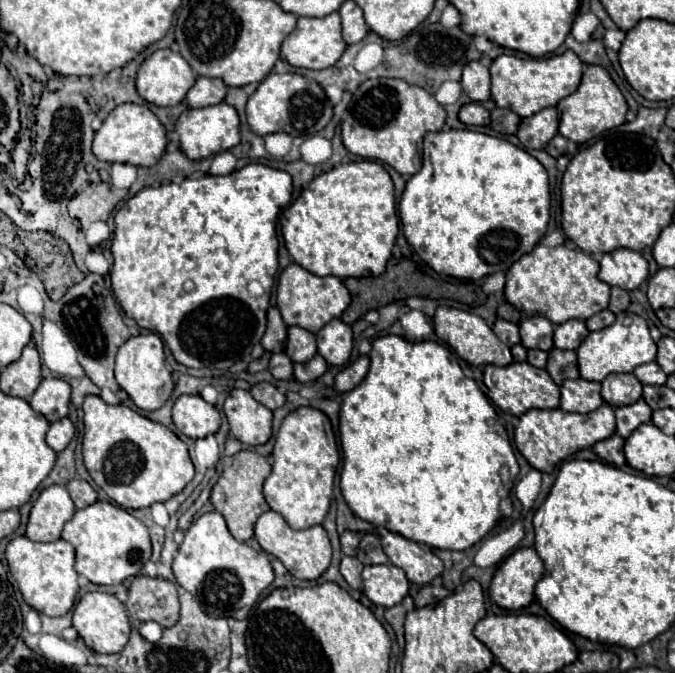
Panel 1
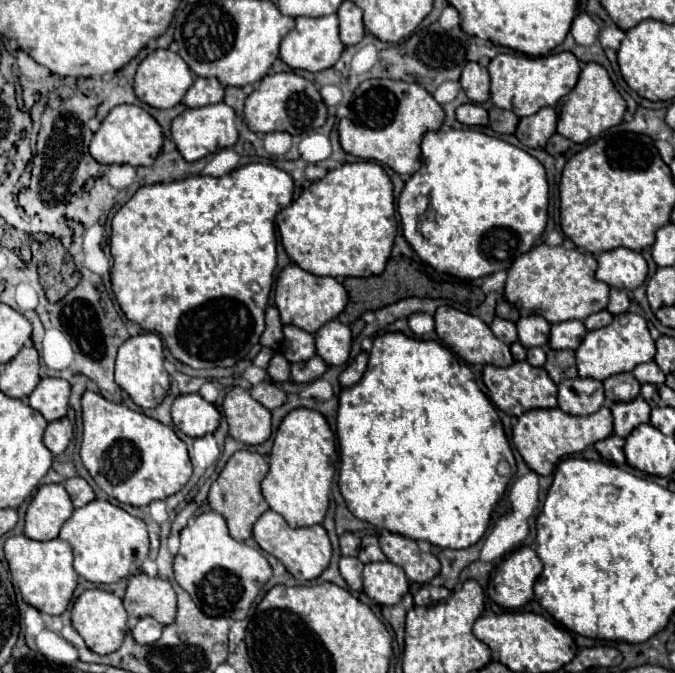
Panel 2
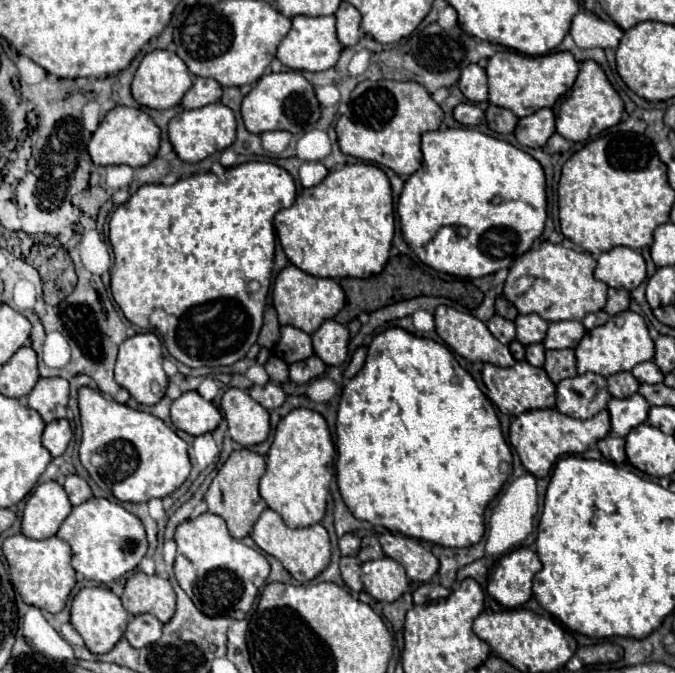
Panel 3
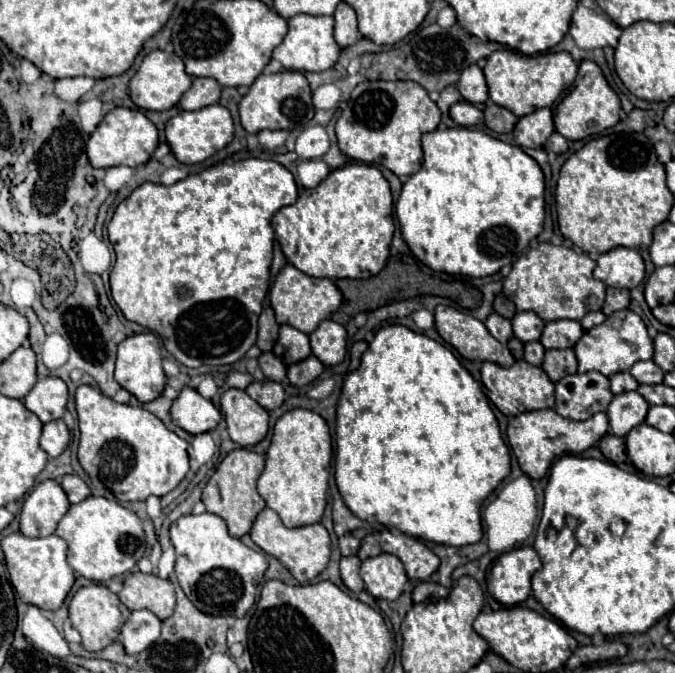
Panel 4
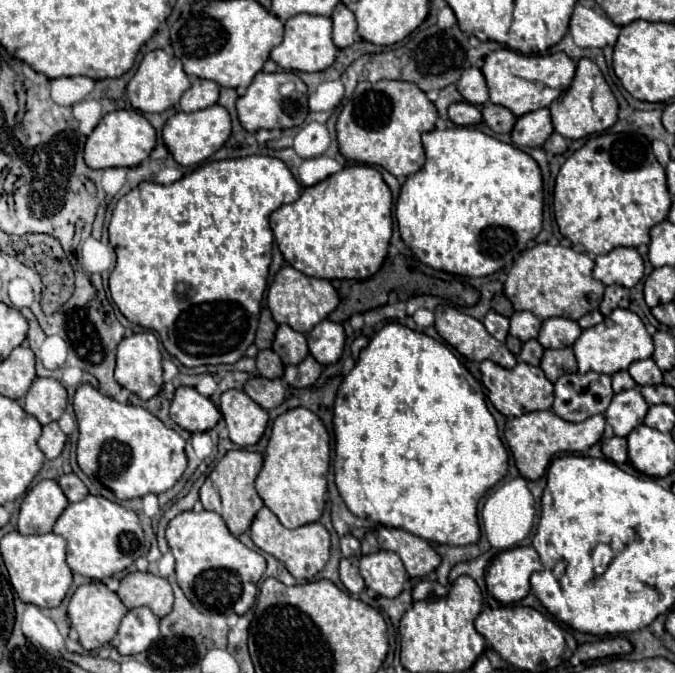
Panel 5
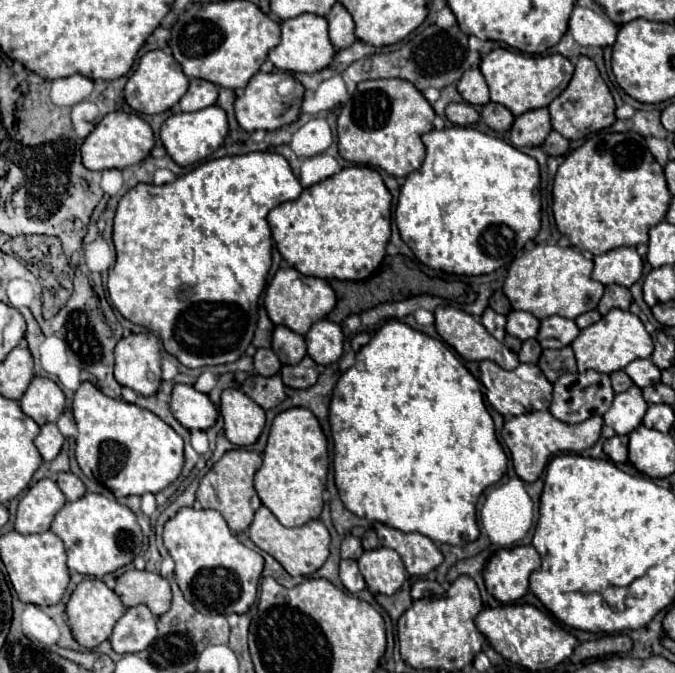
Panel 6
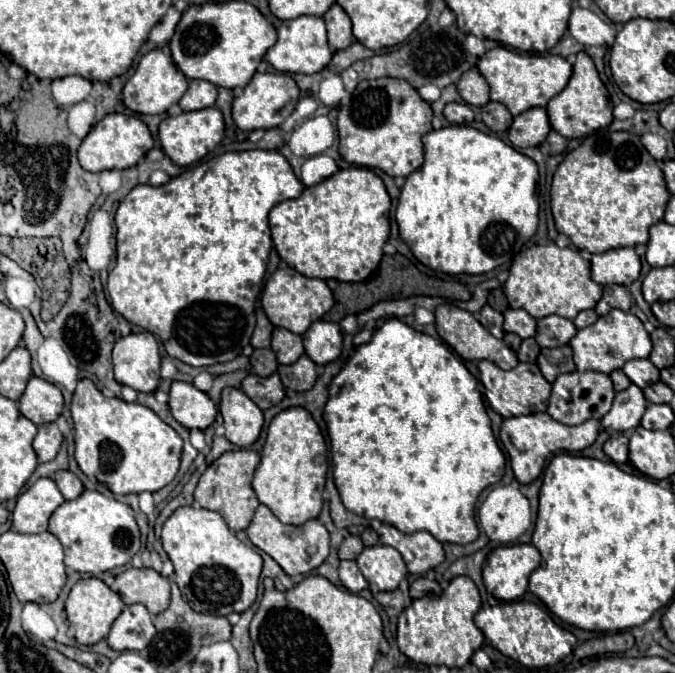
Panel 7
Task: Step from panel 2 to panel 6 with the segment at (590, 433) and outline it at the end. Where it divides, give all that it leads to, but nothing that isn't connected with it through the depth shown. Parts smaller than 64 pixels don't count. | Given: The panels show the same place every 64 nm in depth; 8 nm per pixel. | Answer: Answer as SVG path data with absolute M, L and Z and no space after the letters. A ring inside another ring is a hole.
M528 412L506 420L502 428L502 438L512 454L512 464L518 478L524 482L534 482L546 468L552 454L582 452L600 438L600 430L602 430L602 416L592 416L580 424L566 424L556 420L550 412Z

